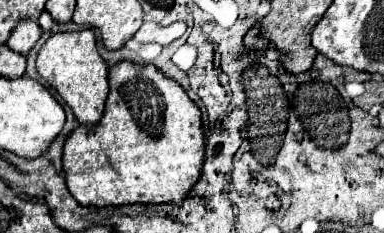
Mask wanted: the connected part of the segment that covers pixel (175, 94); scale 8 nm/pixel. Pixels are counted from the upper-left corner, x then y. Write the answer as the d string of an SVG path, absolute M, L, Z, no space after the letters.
M121 61L109 71L109 87L103 119L97 125L79 125L65 141L63 171L69 193L83 207L181 203L199 181L205 161L205 133L199 107L177 81L165 77L153 65Z

